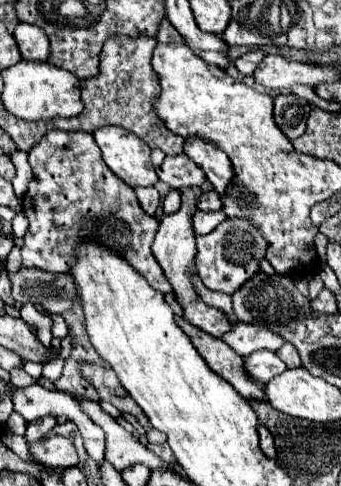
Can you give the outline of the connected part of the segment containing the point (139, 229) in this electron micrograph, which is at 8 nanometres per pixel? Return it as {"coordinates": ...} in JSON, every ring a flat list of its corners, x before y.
{"coordinates":[[50,131,30,151,34,181,24,195,24,213,30,227,24,235,22,265,44,271,70,271,76,263,74,247,82,239,92,239,118,251,148,283,170,293,172,287,152,255,152,241,158,221,146,215,130,185,122,183,104,163,94,137,84,131]]}

